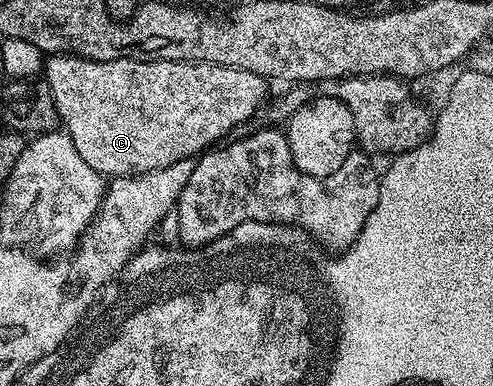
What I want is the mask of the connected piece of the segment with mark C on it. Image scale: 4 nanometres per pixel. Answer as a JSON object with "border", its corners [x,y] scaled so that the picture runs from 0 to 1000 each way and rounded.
{"border":[[[118,137],[105,140],[93,150],[89,161],[89,187],[87,205],[93,205],[91,215],[95,233],[101,238],[103,249],[110,256],[110,269],[116,272],[116,288],[120,298],[122,316],[130,329],[132,347],[144,358],[148,376],[156,386],[156,396],[164,396],[164,409],[170,412],[199,453],[211,459],[247,459],[254,453],[292,453],[304,443],[316,443],[318,438],[335,438],[343,427],[351,427],[359,417],[369,412],[396,412],[398,407],[414,399],[422,386],[434,383],[438,373],[446,365],[458,363],[475,329],[485,329],[491,319],[501,319],[517,295],[525,288],[525,275],[533,267],[533,254],[542,246],[542,225],[546,225],[544,207],[531,205],[521,189],[505,189],[497,179],[481,179],[479,174],[450,174],[438,163],[361,163],[359,158],[343,158],[341,153],[231,153],[229,158],[189,158],[187,153],[168,153],[162,142],[122,142]]]}

